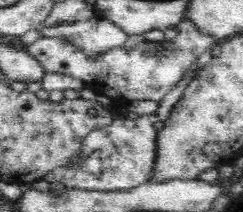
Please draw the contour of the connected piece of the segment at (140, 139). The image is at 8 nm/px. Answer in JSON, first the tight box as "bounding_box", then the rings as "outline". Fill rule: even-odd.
{"bounding_box":[42,115,158,192],"outline":[[[156,115],[140,116],[136,121],[126,118],[112,119],[108,125],[91,129],[80,141],[81,146],[75,153],[76,157],[58,164],[42,178],[48,181],[49,187],[54,192],[73,187],[98,191],[129,190],[149,182],[155,172],[156,149],[158,149],[157,131],[154,129],[156,121],[158,121]]]}

